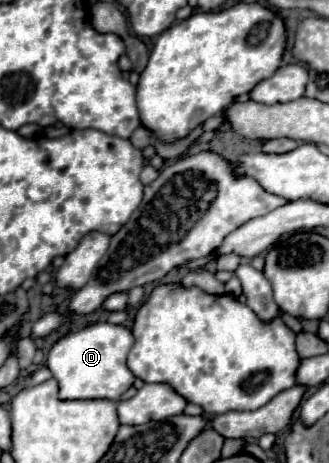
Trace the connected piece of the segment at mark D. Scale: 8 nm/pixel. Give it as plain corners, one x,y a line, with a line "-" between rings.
98,322
60,338
48,352
46,366
60,384
62,400
84,400
84,398
106,398
120,400
120,396
134,384
134,374
126,366
128,352
134,344
134,336
128,328

